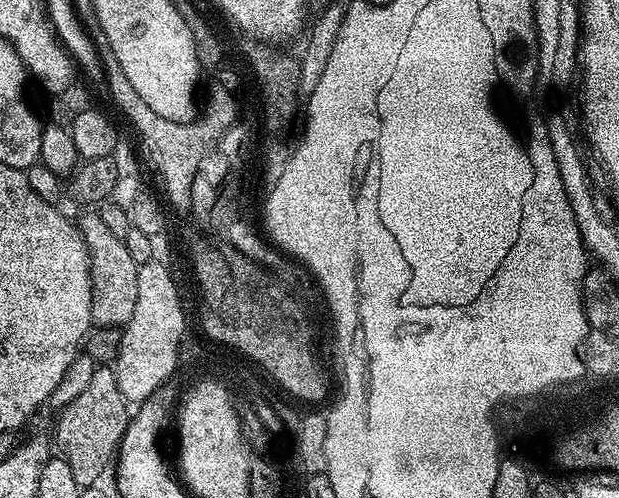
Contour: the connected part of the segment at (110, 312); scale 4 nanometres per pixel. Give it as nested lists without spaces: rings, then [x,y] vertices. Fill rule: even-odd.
[[[87,210],[81,218],[78,217],[78,230],[88,246],[89,262],[92,264],[93,306],[92,323],[96,327],[115,326],[122,327],[129,322],[131,313],[135,310],[136,293],[138,292],[138,265],[127,250],[124,239],[115,236],[111,228],[103,223],[103,218],[98,211]]]

